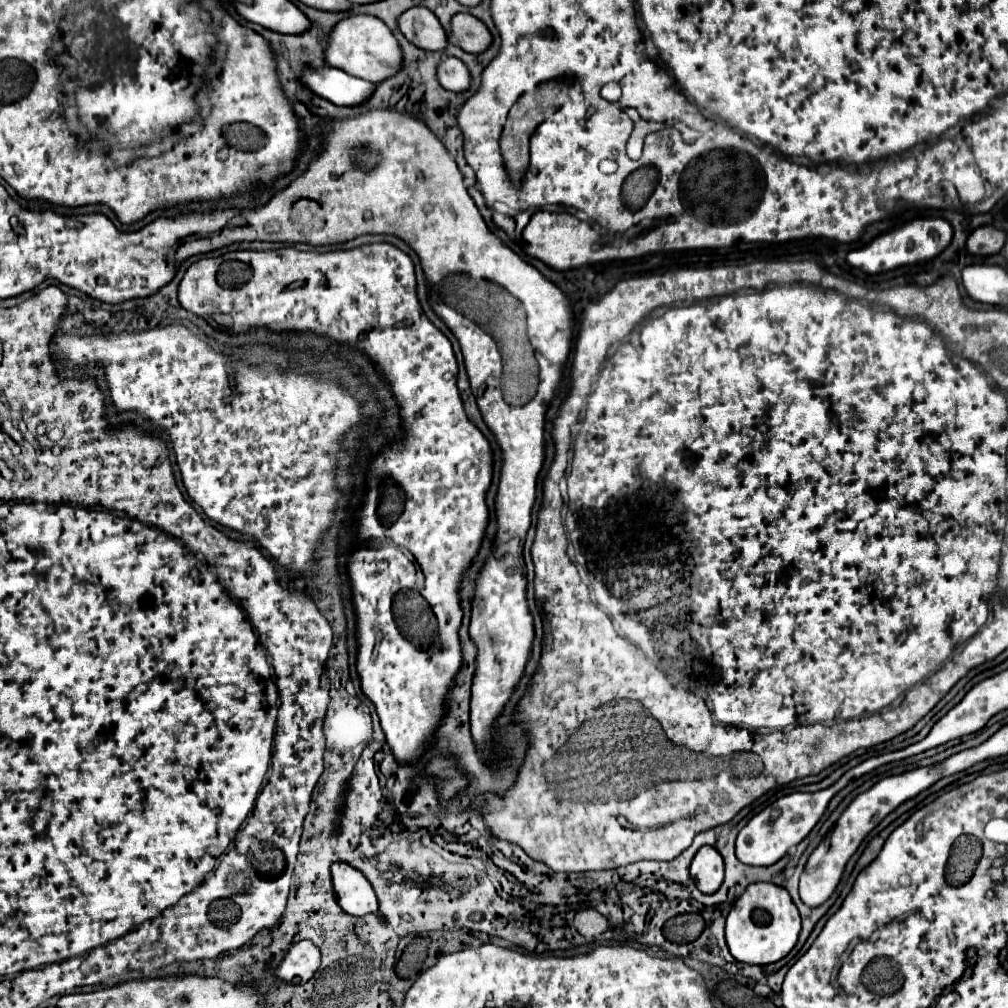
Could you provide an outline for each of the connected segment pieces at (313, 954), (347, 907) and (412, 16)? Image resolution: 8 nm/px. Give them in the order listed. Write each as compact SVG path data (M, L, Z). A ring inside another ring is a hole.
M300 940L288 948L282 962L274 968L274 974L284 982L292 982L294 978L308 982L318 968L320 968L318 946L310 940Z
M346 862L332 864L332 884L336 900L346 914L364 916L378 912L378 898L366 876Z
M416 6L406 10L398 26L402 34L422 50L444 50L448 44L448 36L440 24L440 20L424 6Z

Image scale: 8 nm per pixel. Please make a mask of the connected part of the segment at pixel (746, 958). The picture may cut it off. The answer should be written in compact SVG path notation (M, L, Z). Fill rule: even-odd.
M756 882L750 884L744 894L734 902L726 920L726 940L730 954L744 964L772 964L782 960L798 942L800 934L800 914L794 906L786 888Z

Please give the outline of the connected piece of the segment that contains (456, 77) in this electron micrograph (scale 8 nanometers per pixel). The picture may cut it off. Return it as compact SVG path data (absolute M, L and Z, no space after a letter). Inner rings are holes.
M448 56L438 66L438 80L450 92L466 92L470 88L470 70L458 60Z

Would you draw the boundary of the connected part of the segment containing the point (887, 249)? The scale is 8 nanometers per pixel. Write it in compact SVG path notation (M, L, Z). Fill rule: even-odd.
M916 218L916 220L900 224L898 228L890 230L886 234L876 236L864 248L856 248L856 250L848 252L846 260L850 266L860 268L866 274L878 274L884 270L894 270L898 266L930 260L936 254L940 254L950 244L950 240L952 240L952 226L948 224L948 220L944 220L944 218Z

